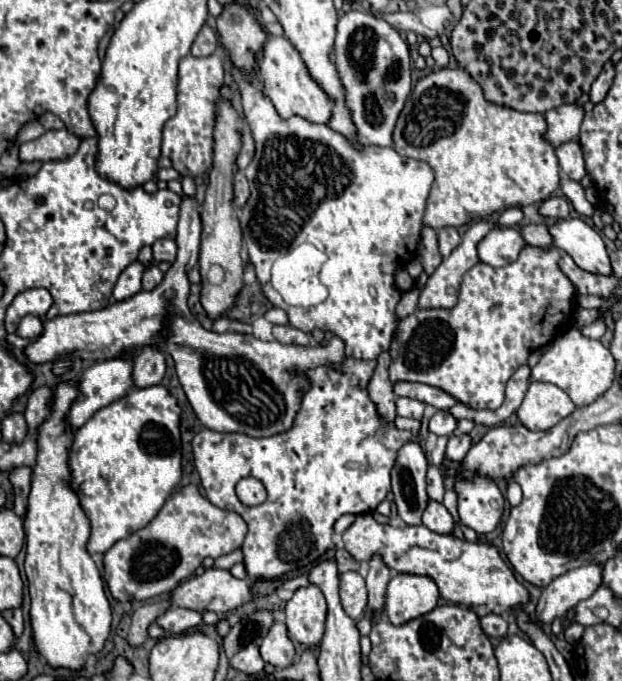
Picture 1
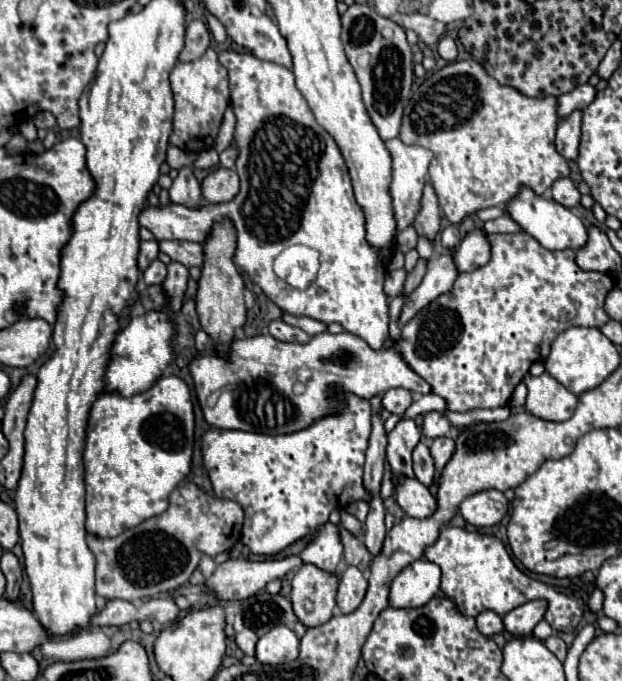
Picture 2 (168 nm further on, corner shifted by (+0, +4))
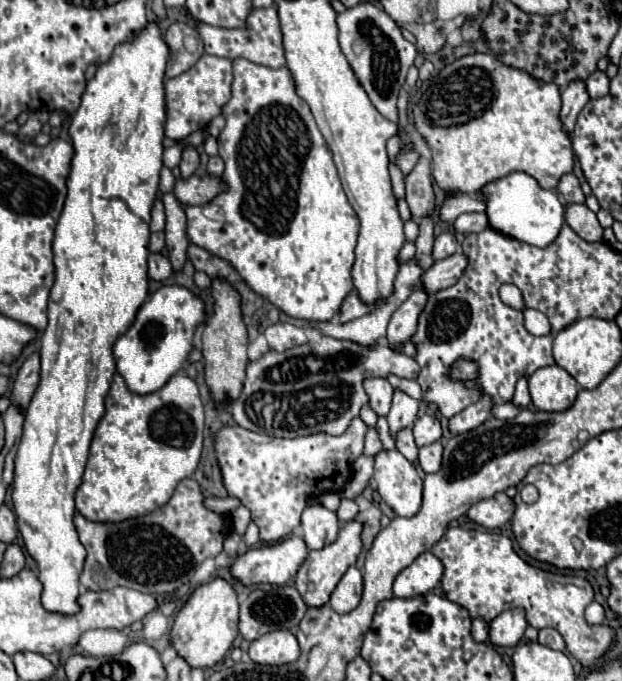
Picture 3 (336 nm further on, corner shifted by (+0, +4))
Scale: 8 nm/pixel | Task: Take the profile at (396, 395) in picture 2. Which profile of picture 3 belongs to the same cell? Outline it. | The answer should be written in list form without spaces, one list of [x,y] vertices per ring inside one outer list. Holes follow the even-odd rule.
[[[367,379],[365,391],[369,395],[369,405],[375,409],[375,413],[385,417],[391,409],[391,401],[393,401],[393,393],[395,393],[395,389],[389,385],[389,381],[387,379]]]

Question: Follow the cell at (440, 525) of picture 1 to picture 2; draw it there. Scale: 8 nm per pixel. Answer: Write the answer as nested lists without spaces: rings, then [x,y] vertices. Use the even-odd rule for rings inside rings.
[[[391,477],[391,481],[393,481],[393,489],[395,489],[393,491],[395,501],[409,517],[423,519],[435,511],[435,507],[437,507],[435,497],[423,483],[419,483],[417,479],[411,479],[411,477],[401,477],[401,479]]]

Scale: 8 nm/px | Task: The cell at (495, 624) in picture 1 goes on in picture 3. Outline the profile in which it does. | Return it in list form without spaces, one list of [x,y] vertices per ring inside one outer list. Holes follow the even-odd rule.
[[[473,619],[473,629],[471,629],[471,635],[475,641],[487,641],[489,639],[489,623],[483,621],[483,619]]]

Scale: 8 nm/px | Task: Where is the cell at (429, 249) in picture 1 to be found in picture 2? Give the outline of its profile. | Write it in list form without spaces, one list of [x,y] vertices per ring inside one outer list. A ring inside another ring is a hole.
[[[427,181],[423,187],[423,197],[421,197],[421,209],[413,221],[415,229],[419,235],[425,235],[427,239],[433,241],[433,237],[441,229],[441,213],[439,213],[439,203],[435,197],[435,191],[431,183]]]

